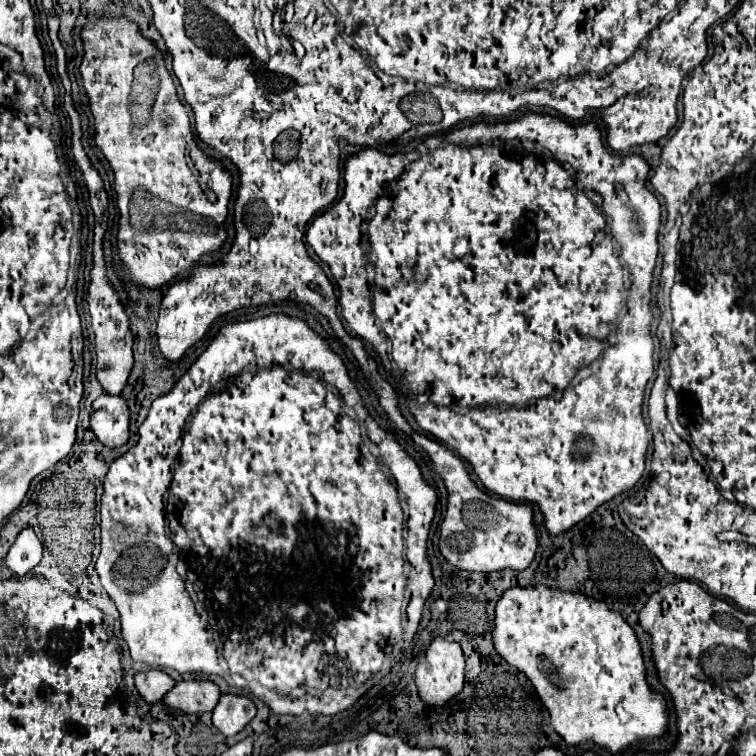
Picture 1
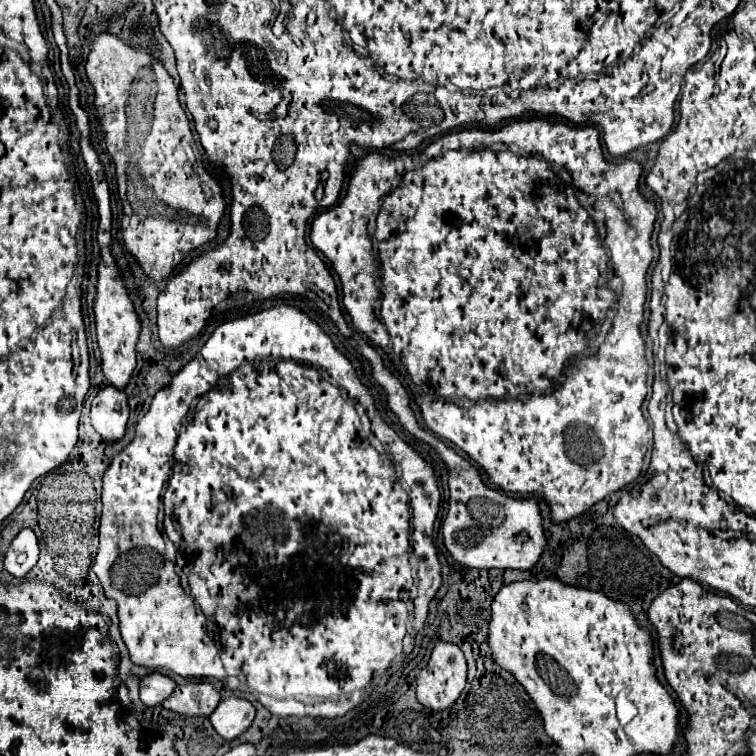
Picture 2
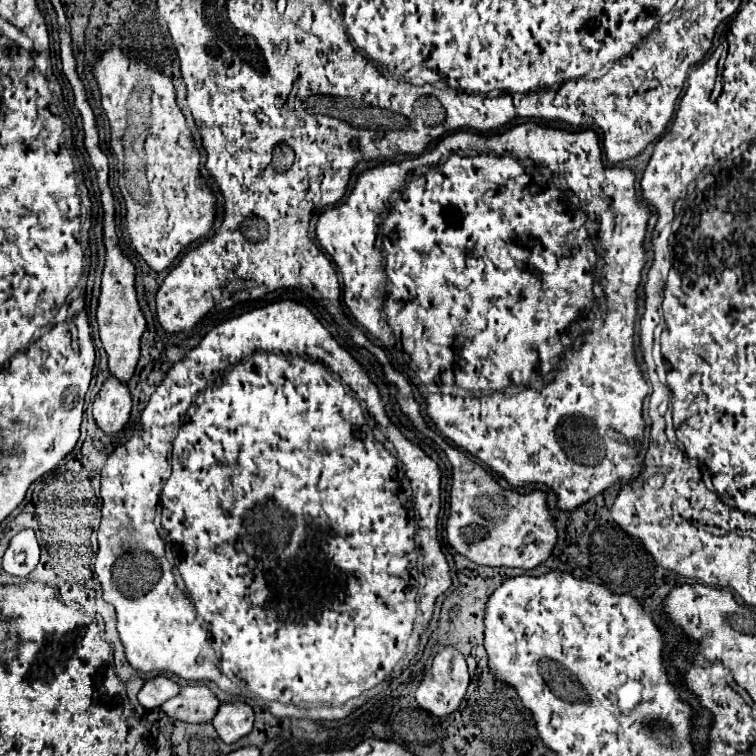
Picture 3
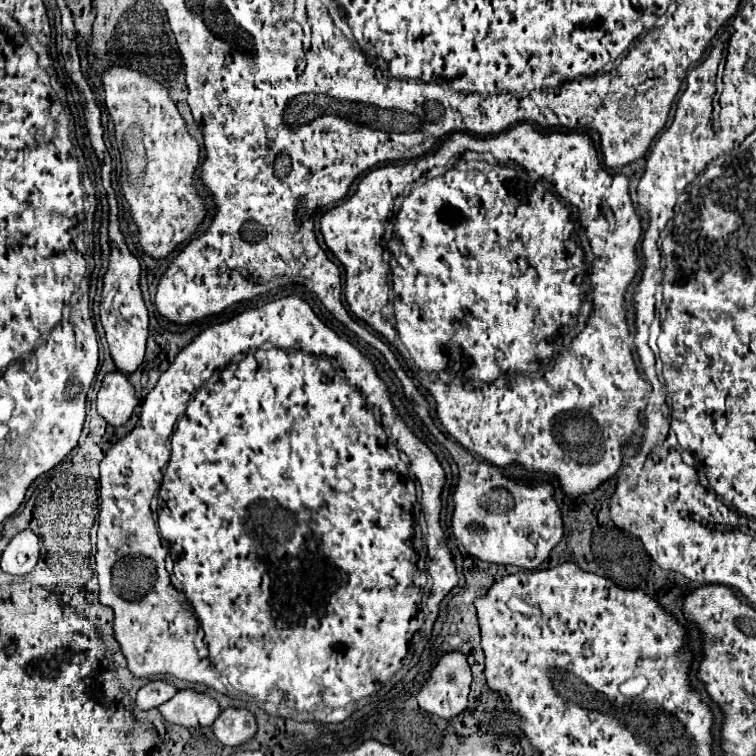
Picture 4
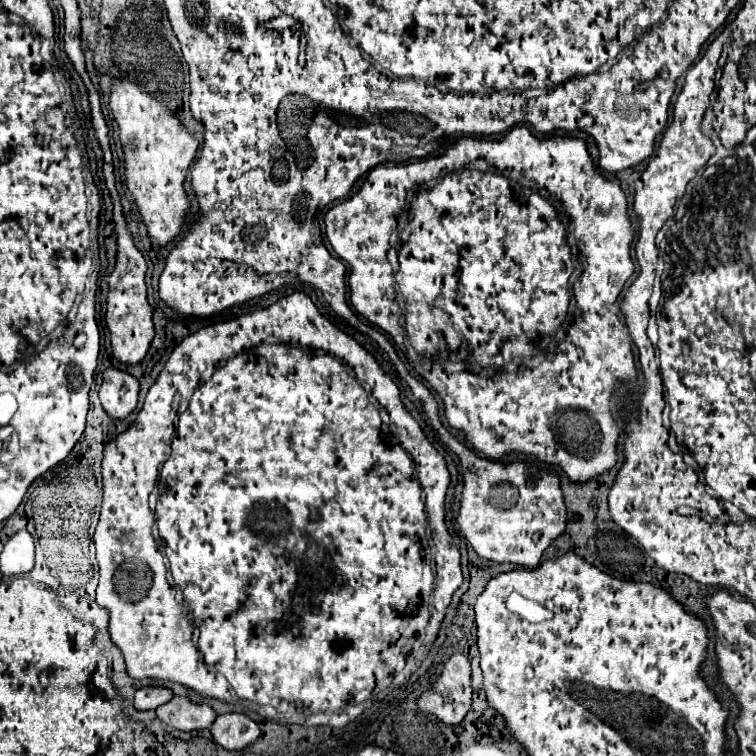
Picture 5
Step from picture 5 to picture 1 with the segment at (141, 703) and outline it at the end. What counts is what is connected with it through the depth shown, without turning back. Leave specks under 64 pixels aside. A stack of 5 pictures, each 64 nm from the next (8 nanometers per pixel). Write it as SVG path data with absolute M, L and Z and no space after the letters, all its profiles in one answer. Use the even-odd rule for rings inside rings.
M148 670L148 672L136 674L136 688L148 704L160 702L164 698L164 694L168 694L172 690L174 684L176 682L162 670Z

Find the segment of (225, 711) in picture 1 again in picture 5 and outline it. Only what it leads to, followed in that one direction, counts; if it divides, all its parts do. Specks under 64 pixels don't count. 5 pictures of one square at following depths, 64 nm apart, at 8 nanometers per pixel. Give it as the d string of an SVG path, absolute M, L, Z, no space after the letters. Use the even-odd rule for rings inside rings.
M244 714L218 716L210 732L216 744L220 744L224 750L230 750L230 752L244 750L246 746L254 744L260 736L258 724Z

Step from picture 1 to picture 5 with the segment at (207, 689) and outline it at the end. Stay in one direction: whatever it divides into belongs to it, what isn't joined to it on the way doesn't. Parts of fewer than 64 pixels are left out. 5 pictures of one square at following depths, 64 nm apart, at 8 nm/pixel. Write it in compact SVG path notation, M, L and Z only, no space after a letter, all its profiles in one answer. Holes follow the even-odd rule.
M172 698L168 704L156 710L158 718L182 732L210 728L216 720L216 712L206 704L192 704L186 698Z

